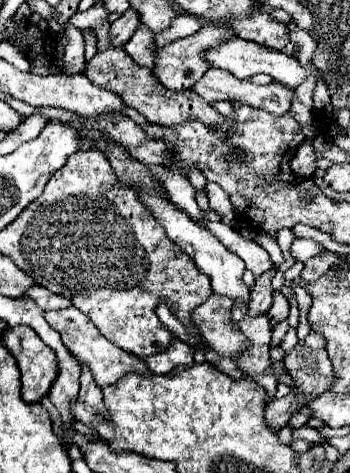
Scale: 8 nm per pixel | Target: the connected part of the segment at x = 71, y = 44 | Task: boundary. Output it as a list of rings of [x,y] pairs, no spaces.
[[[70,21],[62,25],[62,35],[66,37],[64,51],[64,73],[76,75],[84,71],[84,35]]]

